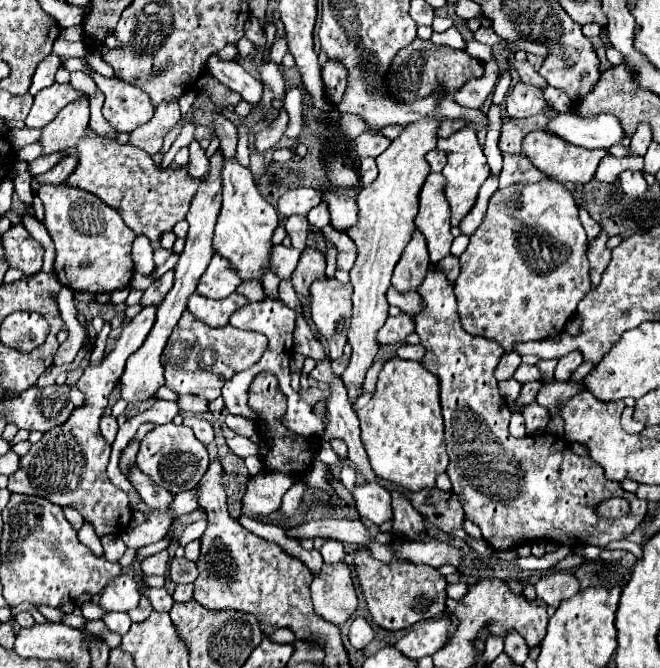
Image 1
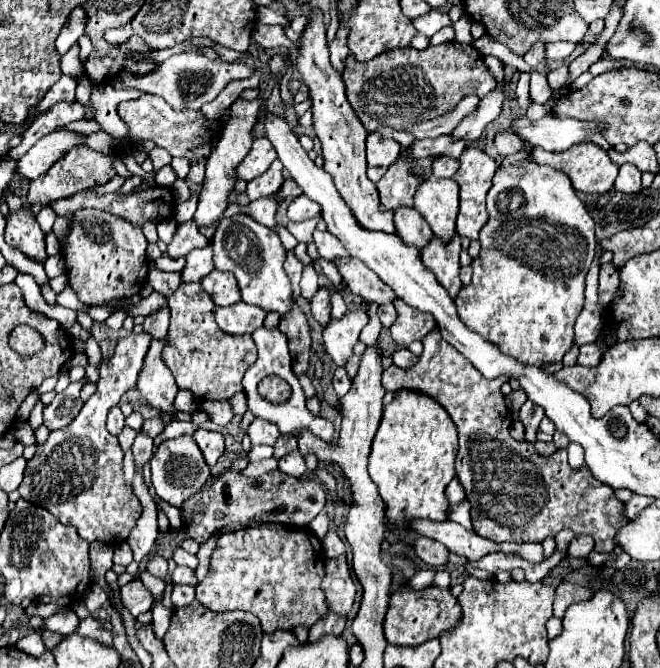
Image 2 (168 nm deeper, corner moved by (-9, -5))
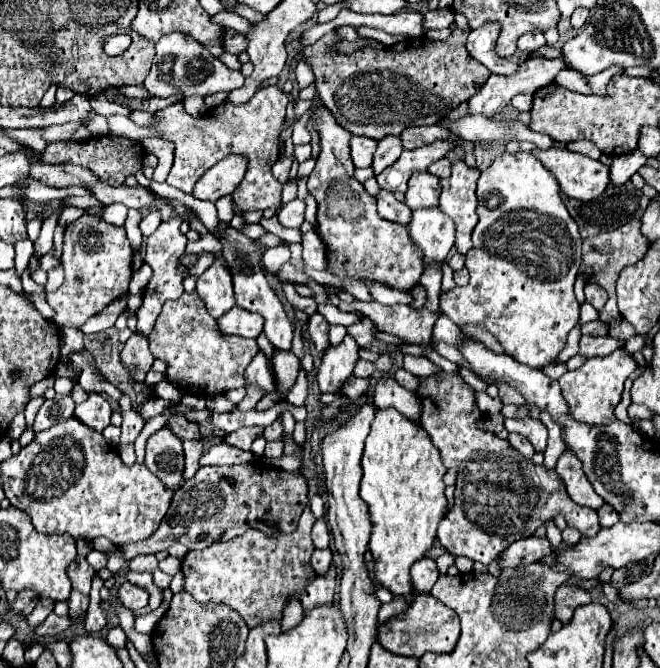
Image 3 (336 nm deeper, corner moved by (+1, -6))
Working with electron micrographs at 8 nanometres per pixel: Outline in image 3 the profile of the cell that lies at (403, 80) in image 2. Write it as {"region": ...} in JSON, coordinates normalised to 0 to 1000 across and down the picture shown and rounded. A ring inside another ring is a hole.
{"region":[[[689,42],[674,63],[656,63],[650,57],[611,60],[598,69],[589,69],[586,75],[550,72],[535,78],[532,84],[520,84],[498,75],[505,63],[517,60],[508,48],[502,48],[502,51],[492,51],[486,60],[480,60],[477,66],[465,69],[459,75],[459,87],[471,96],[477,108],[483,147],[489,159],[508,174],[511,186],[538,204],[577,210],[580,204],[589,204],[589,201],[605,204],[620,189],[665,186],[683,165],[689,165],[698,153],[708,153],[738,123],[744,108],[729,93],[711,84],[705,72],[708,51],[711,45]]]}

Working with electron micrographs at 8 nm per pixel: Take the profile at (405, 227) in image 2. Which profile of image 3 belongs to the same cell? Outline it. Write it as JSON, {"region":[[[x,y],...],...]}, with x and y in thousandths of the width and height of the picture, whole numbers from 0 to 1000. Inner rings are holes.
{"region":[[[574,284],[568,299],[571,299],[571,317],[577,326],[592,329],[592,332],[605,332],[605,335],[620,335],[620,326],[623,326],[620,308],[598,299],[598,293],[592,287]]]}

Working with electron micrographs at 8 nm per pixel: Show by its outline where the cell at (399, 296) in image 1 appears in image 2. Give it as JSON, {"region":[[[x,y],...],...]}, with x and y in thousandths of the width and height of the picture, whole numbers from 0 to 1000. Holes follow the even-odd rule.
{"region":[[[538,388],[520,391],[520,397],[514,397],[511,403],[517,415],[526,421],[529,433],[544,445],[550,445],[553,451],[568,451],[580,457],[580,454],[595,454],[602,448],[598,436],[586,424],[574,421],[574,415],[562,403],[556,403],[547,391]]]}

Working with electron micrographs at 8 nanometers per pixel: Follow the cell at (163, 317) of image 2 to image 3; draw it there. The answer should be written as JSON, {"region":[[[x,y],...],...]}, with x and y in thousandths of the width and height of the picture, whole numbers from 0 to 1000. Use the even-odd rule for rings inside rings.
{"region":[[[202,497],[202,503],[189,512],[186,527],[183,527],[183,545],[198,554],[198,569],[202,572],[220,572],[220,560],[226,557],[232,545],[232,530],[226,527],[223,506]]]}

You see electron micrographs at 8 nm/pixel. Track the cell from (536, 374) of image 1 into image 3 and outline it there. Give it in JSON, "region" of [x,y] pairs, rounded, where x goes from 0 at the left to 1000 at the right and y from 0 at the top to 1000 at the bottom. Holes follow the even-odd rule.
{"region":[[[944,521],[932,524],[920,533],[892,536],[880,551],[856,557],[847,566],[850,590],[862,608],[862,623],[868,623],[874,632],[886,632],[895,638],[917,638],[932,629],[932,608],[941,599],[944,590],[944,572],[953,566],[956,557],[962,557],[965,542],[959,533],[953,533]]]}

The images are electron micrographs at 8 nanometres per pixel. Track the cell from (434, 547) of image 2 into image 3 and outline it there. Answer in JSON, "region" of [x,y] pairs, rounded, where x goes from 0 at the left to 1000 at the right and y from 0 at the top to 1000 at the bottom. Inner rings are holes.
{"region":[[[641,835],[638,841],[629,841],[623,850],[623,865],[626,865],[626,877],[635,889],[650,889],[656,874],[665,865],[662,844],[653,835]]]}

